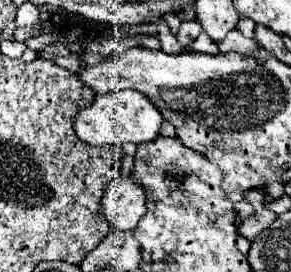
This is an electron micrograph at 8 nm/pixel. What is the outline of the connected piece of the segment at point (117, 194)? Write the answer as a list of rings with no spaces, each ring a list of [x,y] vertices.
[[[120,178],[110,182],[104,190],[102,206],[110,224],[118,230],[134,230],[146,212],[146,196],[140,184],[132,182],[130,178]]]

